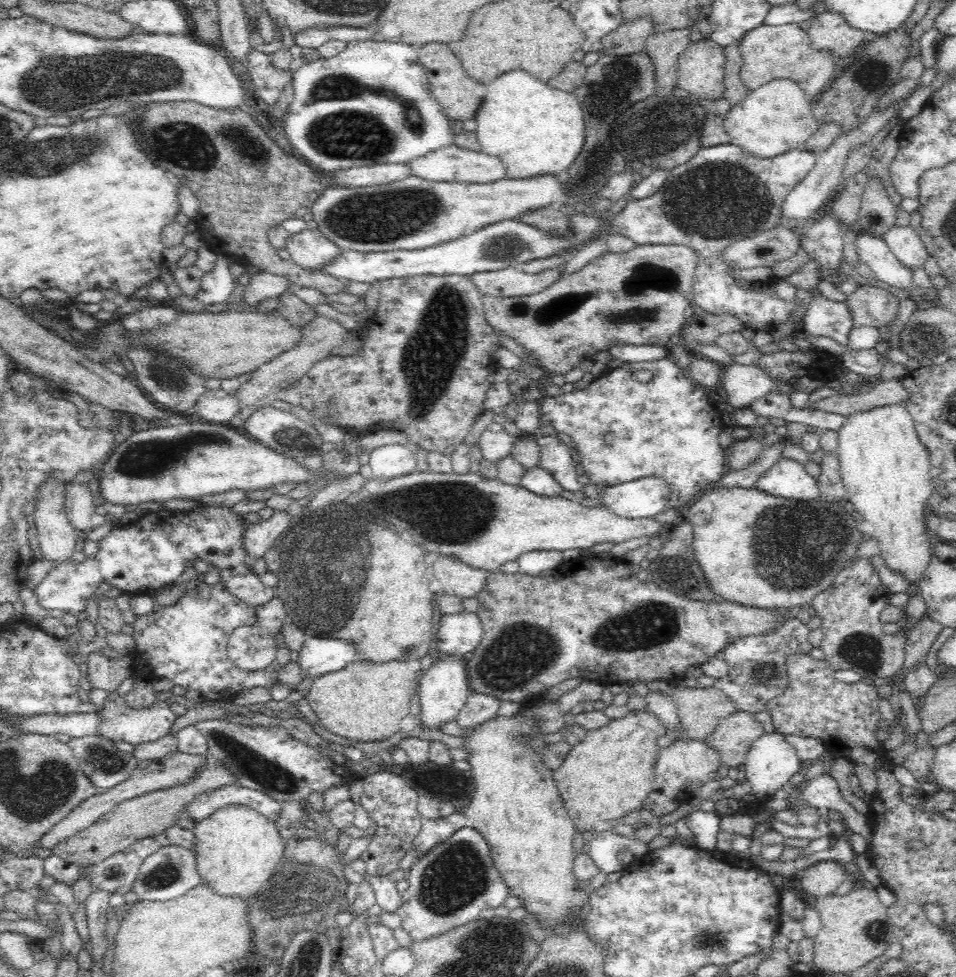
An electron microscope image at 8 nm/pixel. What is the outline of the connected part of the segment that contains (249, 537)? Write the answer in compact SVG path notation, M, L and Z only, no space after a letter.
M274 511L270 518L261 519L259 523L249 524L244 528L244 549L250 562L262 558L274 546L274 541L293 525L292 519L290 512Z

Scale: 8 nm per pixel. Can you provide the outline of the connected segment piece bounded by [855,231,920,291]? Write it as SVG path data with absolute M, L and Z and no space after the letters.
M859 231L855 249L860 261L878 277L878 281L894 286L898 291L920 288L913 284L913 272L898 261L882 237Z

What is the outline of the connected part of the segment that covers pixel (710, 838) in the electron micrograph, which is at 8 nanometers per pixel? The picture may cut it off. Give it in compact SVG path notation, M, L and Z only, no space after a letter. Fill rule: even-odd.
M701 810L686 816L688 828L694 835L695 846L704 850L716 849L716 835L721 832L722 817L717 812L705 813Z

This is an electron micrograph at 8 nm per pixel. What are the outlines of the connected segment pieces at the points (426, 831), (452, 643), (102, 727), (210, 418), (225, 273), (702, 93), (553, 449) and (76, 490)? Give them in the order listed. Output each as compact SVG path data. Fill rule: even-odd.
M455 812L446 818L423 819L422 830L413 838L411 850L422 857L435 845L442 844L450 835L470 825L465 815Z
M462 611L455 615L442 615L434 644L445 654L471 655L479 645L482 633L476 614Z
M112 691L104 704L97 706L97 708L97 714L100 717L100 724L97 728L98 736L105 737L110 741L126 742L134 747L148 742L152 743L162 736L167 736L177 719L176 714L170 710L170 706L166 702L158 701L148 708L137 710L126 704L123 697L119 696L116 691Z
M207 389L193 406L193 417L210 423L226 425L236 416L239 400L220 389Z
M217 255L216 266L203 275L201 289L195 294L199 302L204 305L228 303L237 282L229 272L230 264L230 256Z
M712 39L692 41L677 58L677 88L700 99L722 98L724 77L724 47Z
M538 435L536 442L540 446L538 466L553 474L556 482L564 491L581 491L584 487L580 482L582 476L580 467L574 466L574 460L570 456L570 448L562 443L556 436Z
M72 480L66 485L66 504L65 511L69 523L74 527L74 530L80 534L88 533L94 528L104 524L108 518L104 515L94 512L94 504L92 503L92 495L87 487L88 484L74 484Z

